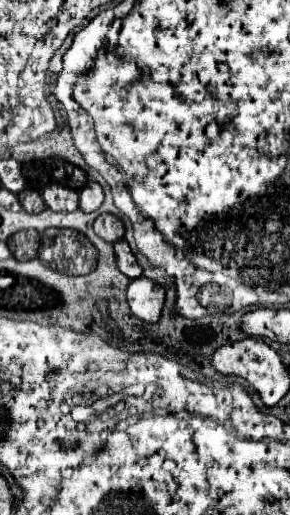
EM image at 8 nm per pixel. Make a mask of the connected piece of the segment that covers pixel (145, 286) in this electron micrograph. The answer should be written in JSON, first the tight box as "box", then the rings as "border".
{"box":[128,278,164,322],"border":[[[136,278],[128,284],[128,304],[134,316],[146,322],[158,322],[164,306],[164,288],[148,278]]]}

